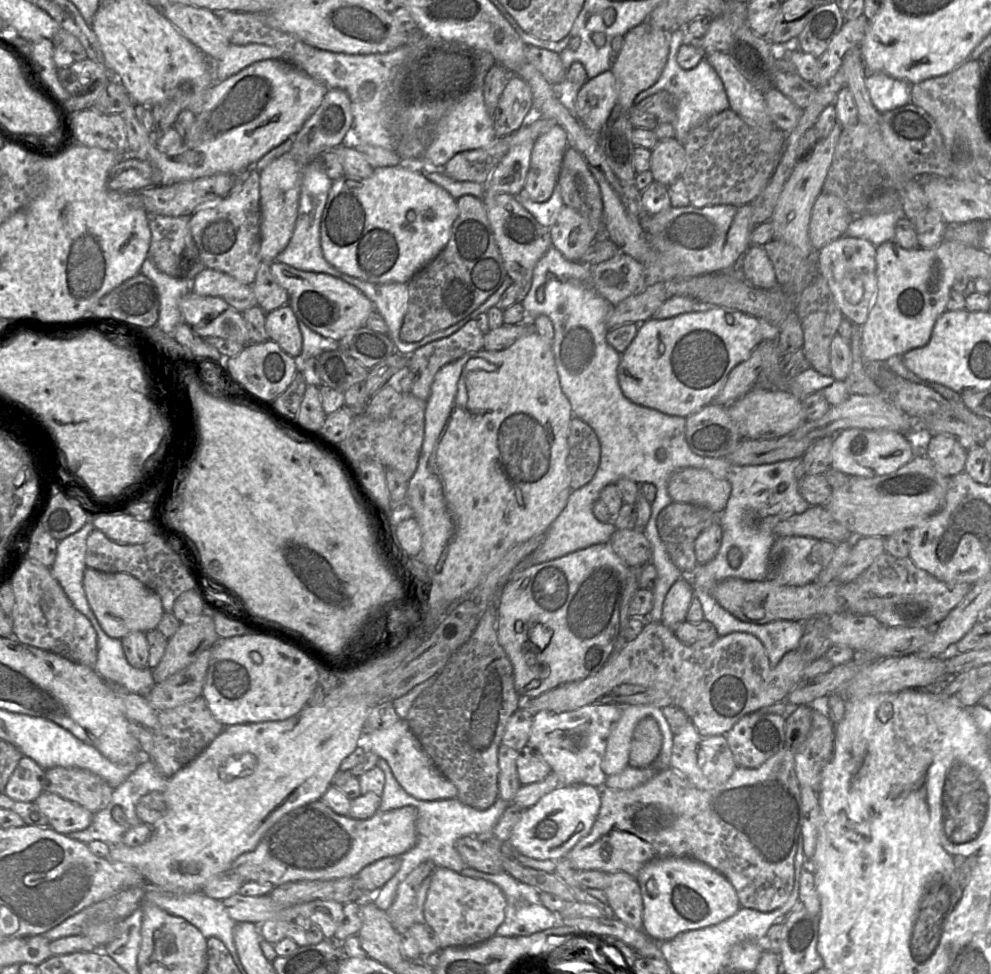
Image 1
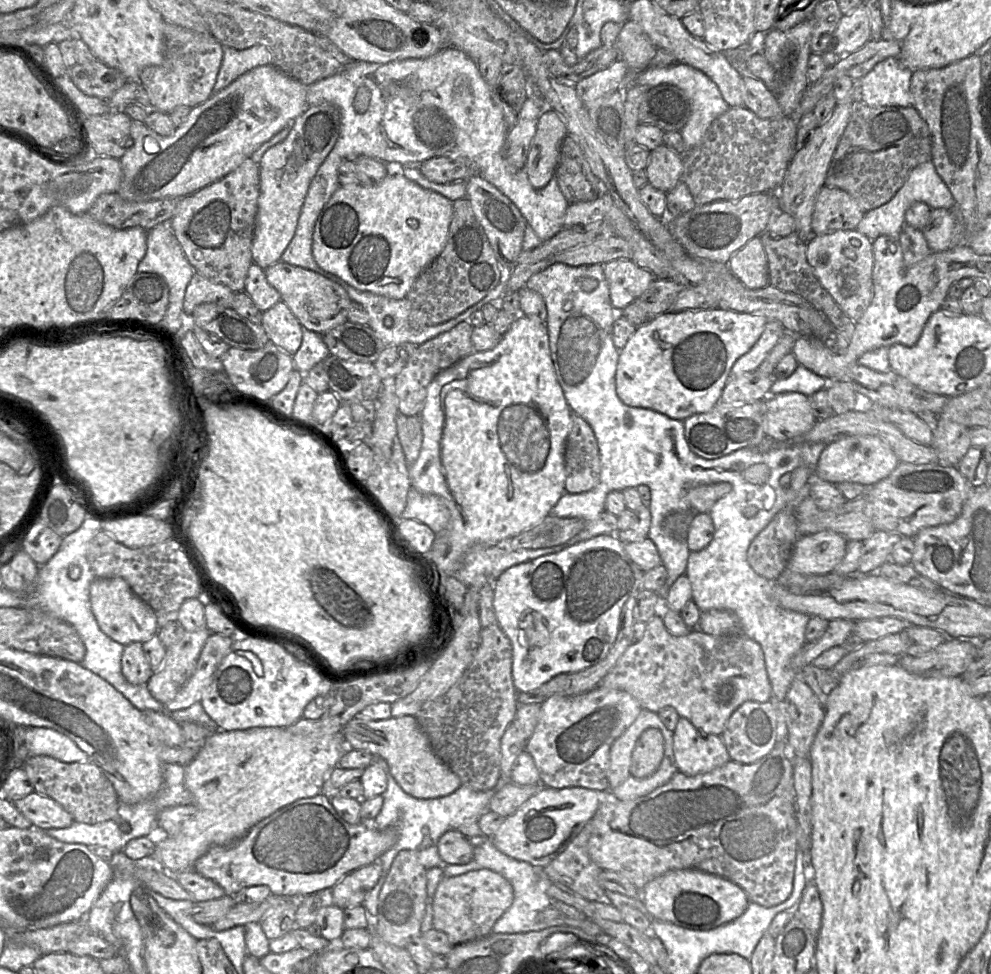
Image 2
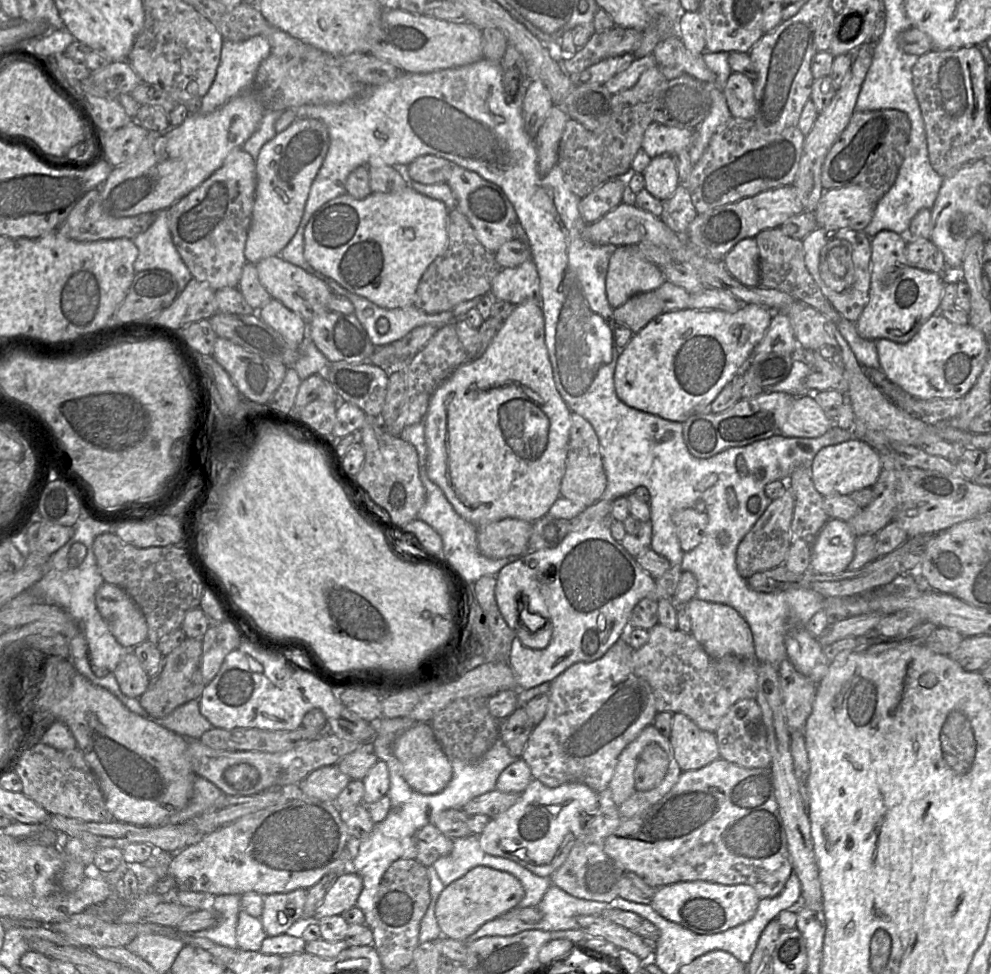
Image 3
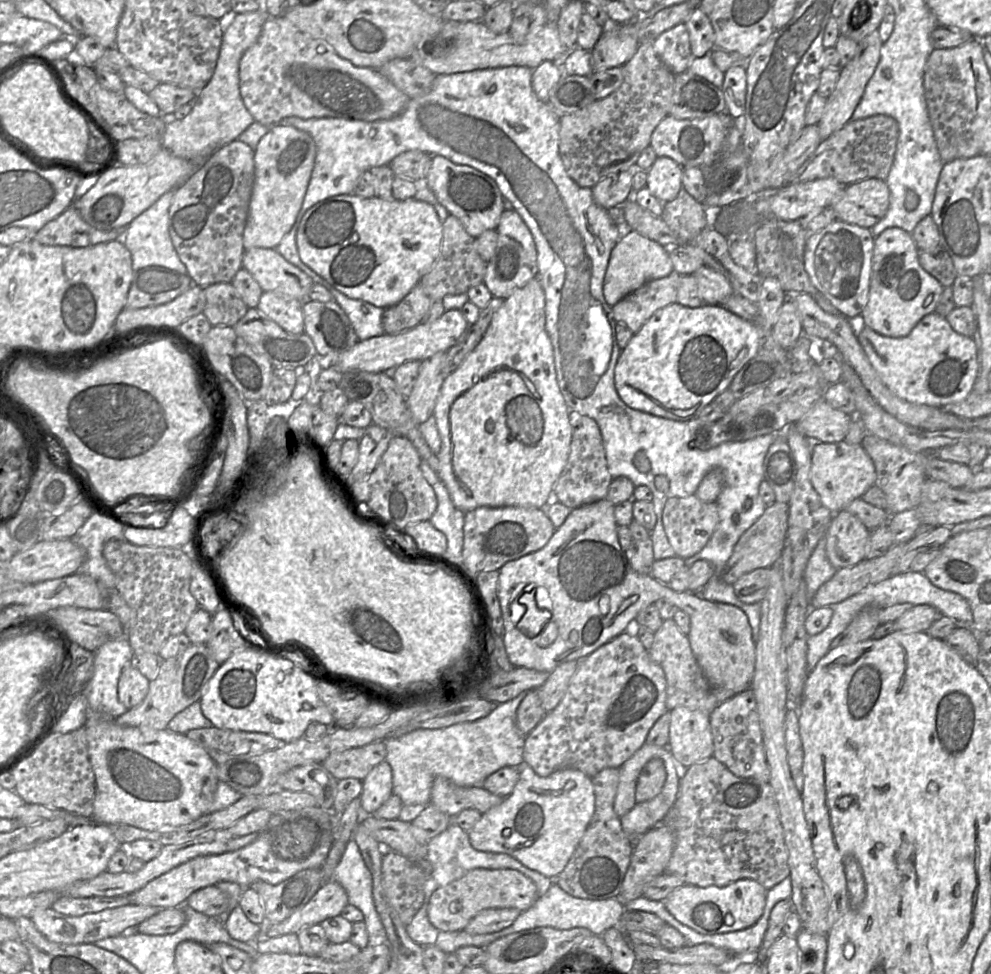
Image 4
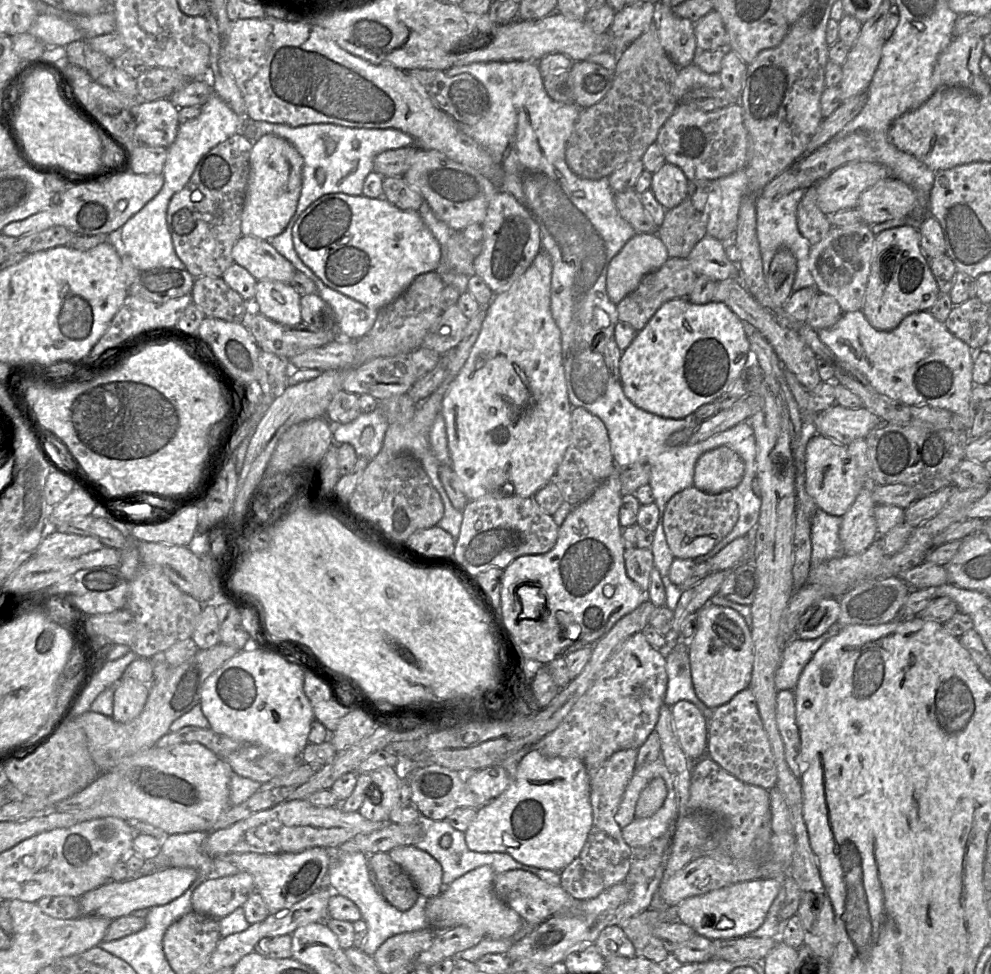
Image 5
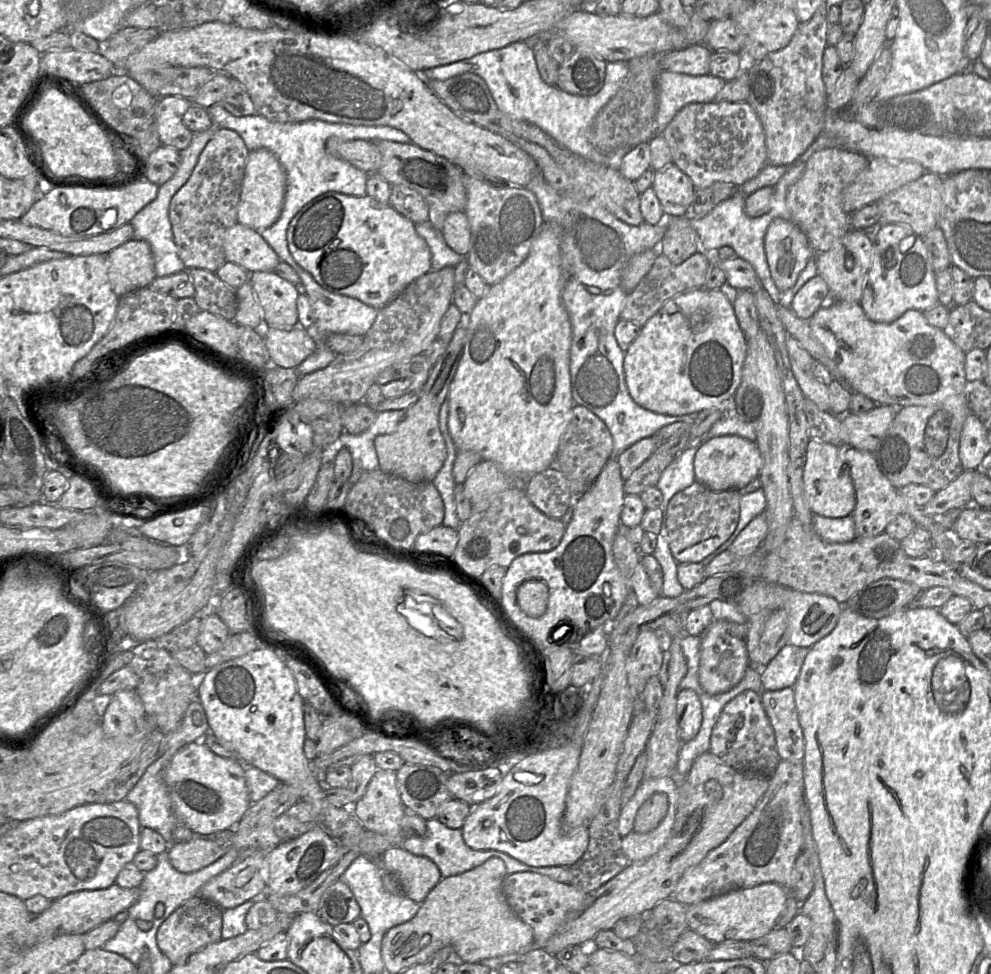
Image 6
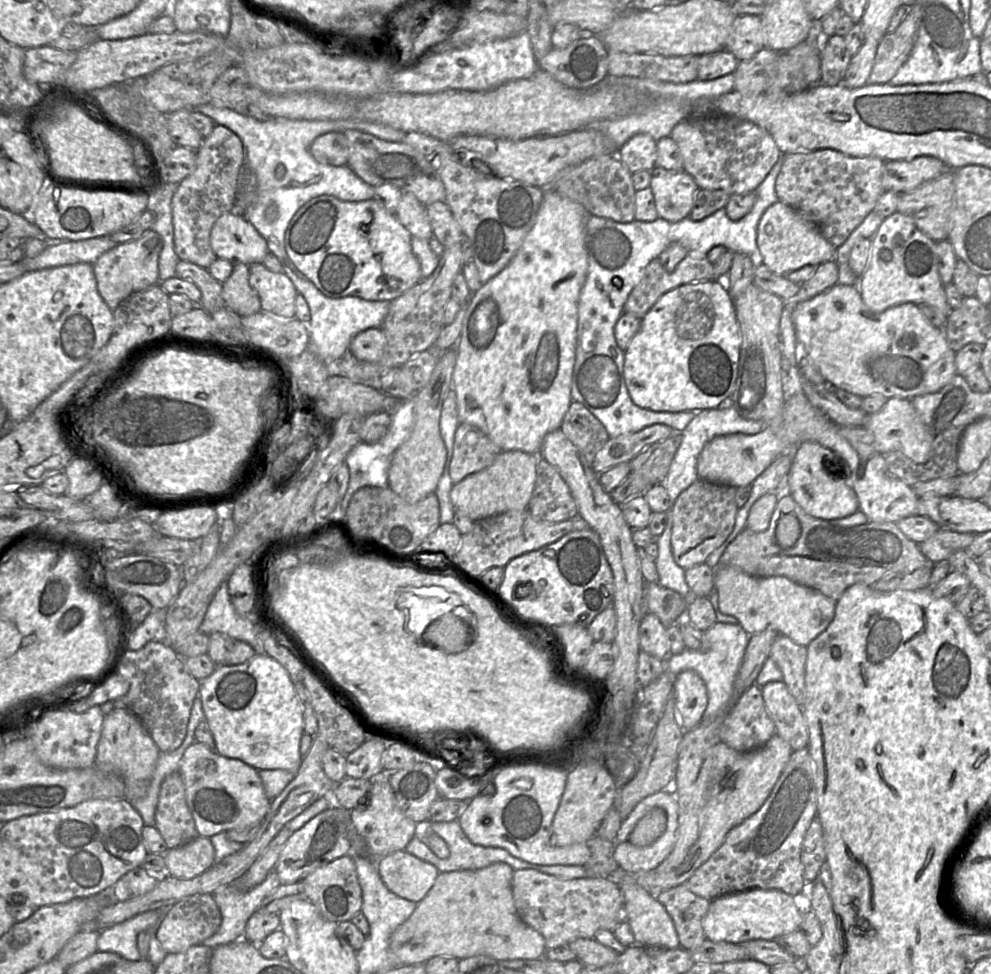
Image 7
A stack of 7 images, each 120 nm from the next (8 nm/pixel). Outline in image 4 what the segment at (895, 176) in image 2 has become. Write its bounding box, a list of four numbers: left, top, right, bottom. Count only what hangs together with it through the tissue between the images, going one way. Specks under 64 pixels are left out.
[790,114,898,186]

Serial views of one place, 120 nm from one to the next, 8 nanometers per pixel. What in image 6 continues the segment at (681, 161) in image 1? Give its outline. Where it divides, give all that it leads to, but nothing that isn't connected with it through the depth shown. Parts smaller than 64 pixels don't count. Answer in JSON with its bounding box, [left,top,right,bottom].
[651,163,695,217]

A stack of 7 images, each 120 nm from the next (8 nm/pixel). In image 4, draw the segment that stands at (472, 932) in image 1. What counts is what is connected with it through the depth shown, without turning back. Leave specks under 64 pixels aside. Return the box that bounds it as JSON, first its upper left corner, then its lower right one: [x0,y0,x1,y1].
[427,868,538,931]

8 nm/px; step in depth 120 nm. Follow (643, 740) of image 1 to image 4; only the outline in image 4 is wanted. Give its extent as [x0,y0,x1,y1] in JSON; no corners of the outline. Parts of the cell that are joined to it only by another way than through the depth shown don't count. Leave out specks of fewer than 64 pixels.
[635,758,666,803]

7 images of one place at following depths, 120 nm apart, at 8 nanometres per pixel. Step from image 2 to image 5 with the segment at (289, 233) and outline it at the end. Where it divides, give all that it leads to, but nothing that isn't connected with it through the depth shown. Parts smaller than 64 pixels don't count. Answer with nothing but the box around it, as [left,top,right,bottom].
[241,135,303,240]

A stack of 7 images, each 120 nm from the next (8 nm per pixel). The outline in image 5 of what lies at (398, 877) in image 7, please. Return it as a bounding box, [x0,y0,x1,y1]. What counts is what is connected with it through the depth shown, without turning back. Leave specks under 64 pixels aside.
[389,846,443,899]

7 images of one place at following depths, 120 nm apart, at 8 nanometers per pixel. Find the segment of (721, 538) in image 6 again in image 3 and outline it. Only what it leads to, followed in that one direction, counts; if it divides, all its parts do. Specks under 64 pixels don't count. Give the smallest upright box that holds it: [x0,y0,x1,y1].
[672,508,708,553]

